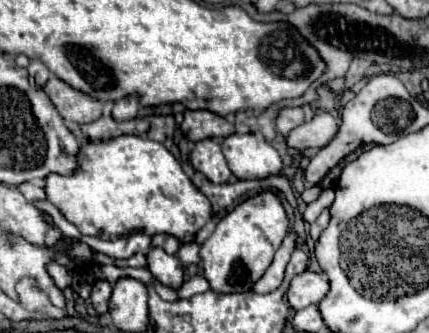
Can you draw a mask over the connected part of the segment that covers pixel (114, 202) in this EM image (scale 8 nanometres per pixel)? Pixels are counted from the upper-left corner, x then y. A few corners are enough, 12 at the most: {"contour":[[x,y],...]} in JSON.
{"contour":[[90,140],[46,198],[82,236],[194,236],[208,198],[160,142]]}

